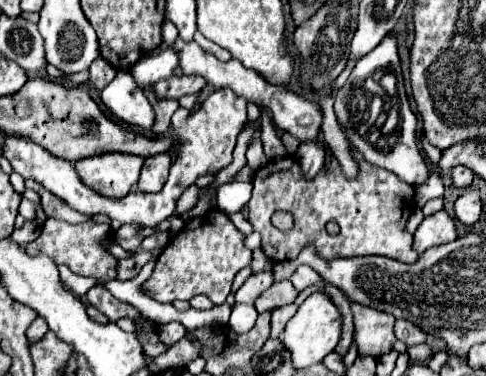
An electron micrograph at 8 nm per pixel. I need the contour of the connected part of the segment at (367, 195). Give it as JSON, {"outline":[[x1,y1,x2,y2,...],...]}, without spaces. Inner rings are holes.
{"outline":[[350,146,352,158,356,164,360,164,360,172,356,178,346,178,338,160,330,156,326,166,314,176,306,178,298,160,294,156,284,156,280,160,270,160,266,166,254,172,252,178,252,198,248,202,248,222,256,232,262,236,262,250,266,252,268,258,296,258,302,246,314,244,318,254,326,260,332,258,350,258,350,256,368,256,368,254,380,254,380,256,390,256,398,262,404,264,414,264,418,260,418,254,412,250,412,234,406,230,408,216,412,214,410,208,414,208,414,186,402,182,396,174,368,164,362,154],[286,210,294,216,294,228,290,232,280,232,278,228,272,226,270,218,274,212],[336,220,340,224,340,234,330,236,326,232,326,222]]}

